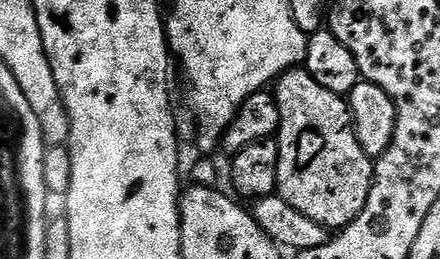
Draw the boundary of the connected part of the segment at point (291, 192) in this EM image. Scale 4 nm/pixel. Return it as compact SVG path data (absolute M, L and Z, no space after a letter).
M301 66L291 68L277 77L275 97L281 119L280 131L275 136L279 146L277 192L284 200L291 202L299 214L307 214L307 218L319 222L325 228L345 228L365 208L373 185L374 165L363 146L359 146L348 103L342 97L331 94L331 90L323 90L323 86L319 86L319 82L315 82L315 78L311 78L311 74Z

